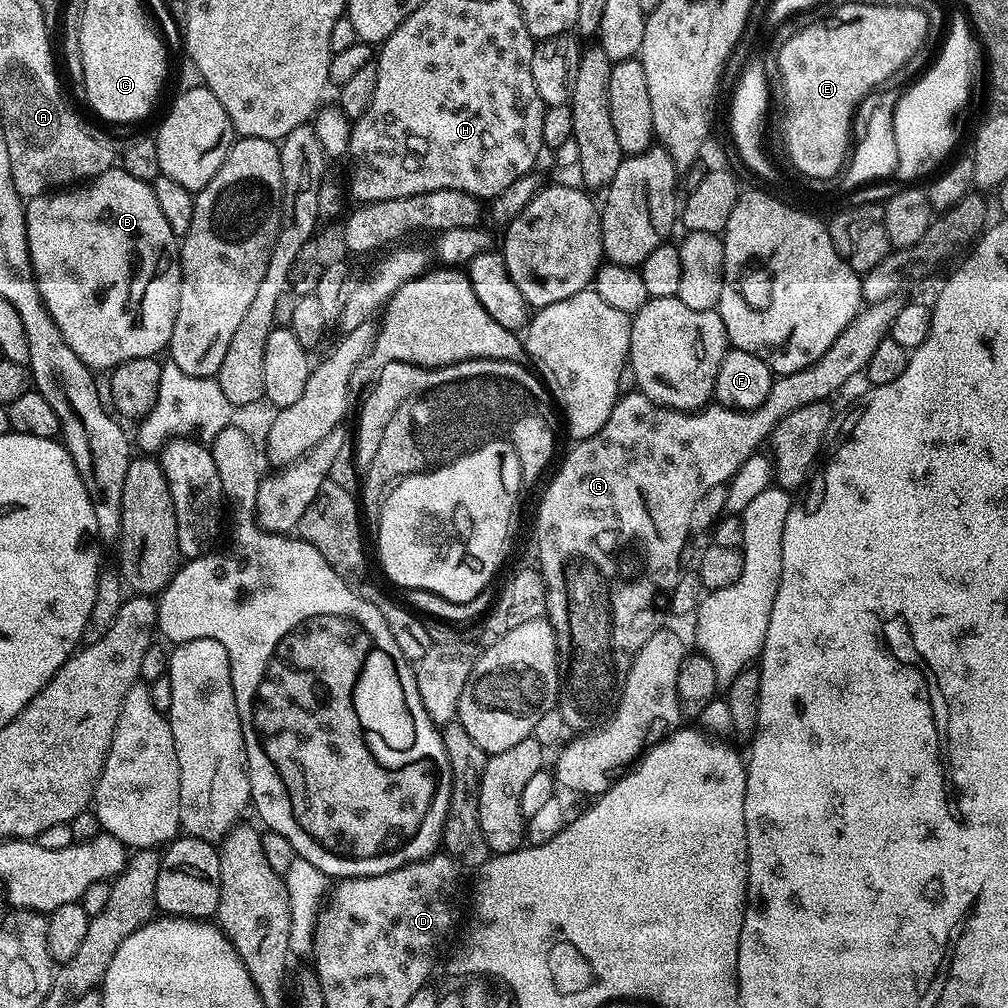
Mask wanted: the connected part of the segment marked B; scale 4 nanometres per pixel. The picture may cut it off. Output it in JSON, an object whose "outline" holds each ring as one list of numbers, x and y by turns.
{"outline":[[119,166,107,168,102,175,95,177,87,186,76,186,71,190,56,190,51,194,31,197,24,209,24,225,26,226,32,272,36,275,42,302,46,306,46,310,50,310,58,330,62,330,70,350,74,350,74,354,78,354,78,358,82,358,85,366,93,370,99,370,99,368,111,370,130,358,156,356,167,349,174,330,174,322,178,318,180,249,177,236,170,230,166,218,162,218,162,209,159,208,158,201,154,198,154,190,149,181,134,178,134,174,126,174,126,170]]}

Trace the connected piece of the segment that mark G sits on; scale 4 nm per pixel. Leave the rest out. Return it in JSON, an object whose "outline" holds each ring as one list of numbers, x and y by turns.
{"outline":[[887,300,873,306,861,307,854,319,846,326,846,330,842,330,842,334,838,334,838,338,834,338,830,350,826,350,826,354,822,354,822,358,818,358,818,362,814,362,789,376,776,376,770,386,770,394,766,394,766,402,762,402,762,406,751,408,748,412,739,412,737,408,725,408,723,404,715,402,709,403,699,410,680,412,677,408,668,408,666,405,654,403,645,392,628,390,617,399,614,410,610,410,610,418,606,418,606,426,602,426,602,430,598,430,598,434,585,440,575,441,571,445,573,448,569,450,568,457,564,461,562,461,563,459,559,461,559,464,561,463,560,469,558,469,558,464,555,469,555,472,557,471,556,477,549,482,548,489,545,490,544,497,540,500,540,509,536,512,536,560,540,563,538,571,546,586,546,619,548,625,552,627,552,633,556,639,556,654,560,665,558,707,562,718,566,718,569,729,587,730,601,718,607,717,616,707,616,701,619,700,624,680,628,677,634,653,642,650,642,646,646,646,646,642,650,642,652,635,661,627,660,611,665,611,666,601,671,590,682,575,679,554,684,545,689,543,688,531,692,528,692,515,695,514,696,507,703,502,704,495,711,488,718,487,719,484,720,487,727,485,728,481,732,479,732,475,742,466,742,462,746,462,746,458,750,458,758,451,763,440,765,443,771,437,772,432,776,429,776,423,782,418,786,418,786,414,790,414,794,410,802,410,802,406,810,406,810,402,831,401,832,395,843,384,850,383,856,375,859,377,870,362,870,357,874,355,878,342,889,339,897,307,896,300]]}

